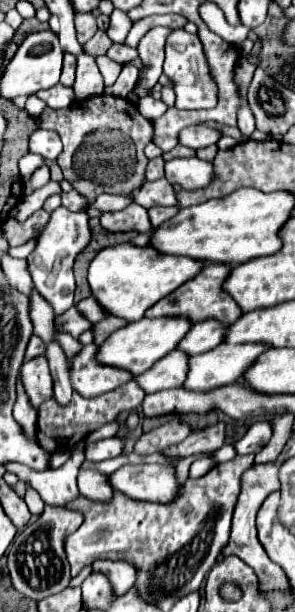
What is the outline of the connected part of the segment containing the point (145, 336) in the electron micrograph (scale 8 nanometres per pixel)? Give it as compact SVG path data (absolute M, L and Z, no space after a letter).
M142 317L140 321L132 321L120 329L116 329L96 351L96 361L100 365L108 367L118 367L118 369L128 369L132 375L144 373L144 369L150 369L152 363L156 363L160 357L170 353L176 343L184 337L184 333L192 325L184 319L176 317L162 317L162 319L148 319Z

